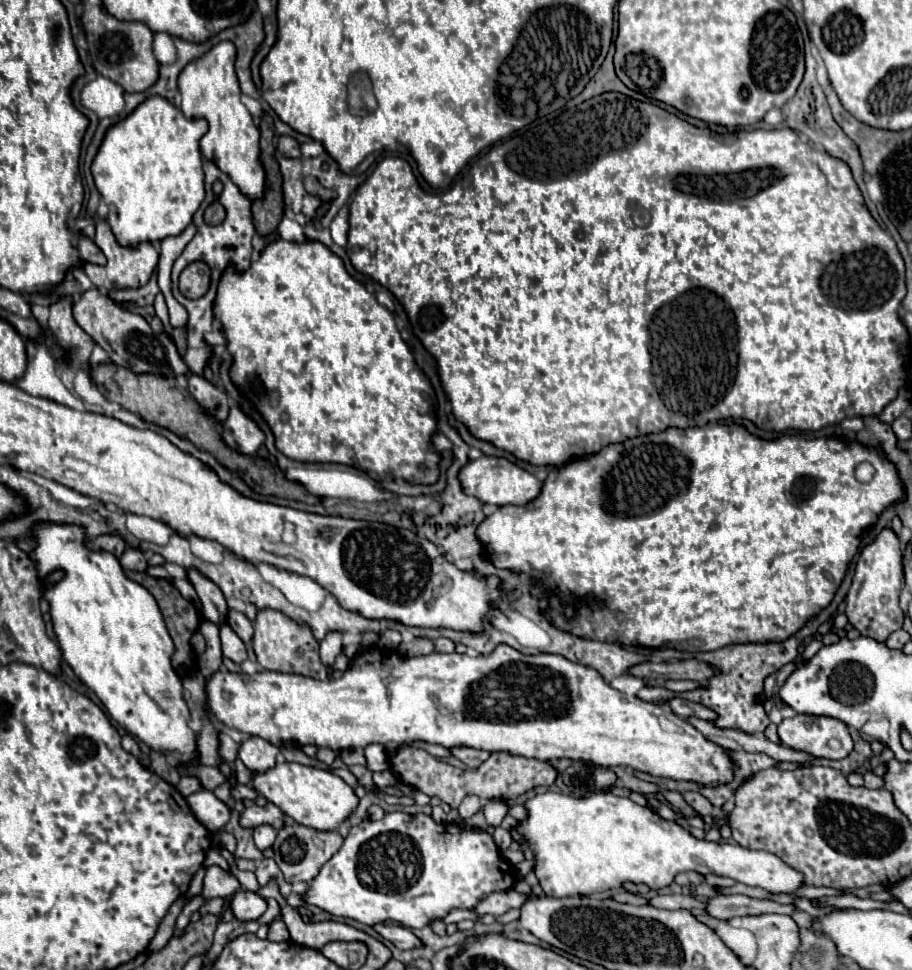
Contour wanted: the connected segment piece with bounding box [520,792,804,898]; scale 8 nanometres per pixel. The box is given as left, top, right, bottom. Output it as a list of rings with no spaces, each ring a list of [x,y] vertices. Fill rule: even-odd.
[[[544,792],[526,802],[528,820],[520,822],[522,834],[528,838],[528,844],[534,852],[534,872],[544,888],[546,896],[566,898],[566,896],[586,896],[594,892],[604,892],[610,888],[620,888],[624,882],[644,882],[652,890],[660,890],[672,884],[678,872],[698,872],[698,874],[716,874],[732,878],[736,882],[758,886],[768,892],[786,892],[792,894],[804,884],[804,874],[784,864],[778,856],[762,850],[748,850],[738,844],[728,842],[706,842],[690,836],[682,826],[672,820],[664,820],[646,806],[634,804],[630,798],[620,798],[612,794],[590,794],[586,798],[574,798],[560,792]]]

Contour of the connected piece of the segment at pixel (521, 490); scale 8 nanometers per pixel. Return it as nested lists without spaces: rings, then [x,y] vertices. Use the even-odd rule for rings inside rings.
[[[482,456],[478,460],[468,462],[468,466],[464,466],[460,472],[460,482],[468,496],[474,496],[480,502],[484,502],[483,512],[486,516],[493,514],[498,509],[497,506],[528,504],[540,494],[542,488],[542,482],[534,474],[518,468],[514,462],[506,458],[494,458],[494,456]],[[489,504],[496,504],[496,506]]]

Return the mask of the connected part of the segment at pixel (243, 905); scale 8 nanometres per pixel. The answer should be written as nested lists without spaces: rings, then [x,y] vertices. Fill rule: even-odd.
[[[240,890],[232,896],[230,906],[234,910],[234,916],[238,920],[258,920],[264,912],[266,912],[266,900],[258,894],[258,892],[248,892],[248,890]]]

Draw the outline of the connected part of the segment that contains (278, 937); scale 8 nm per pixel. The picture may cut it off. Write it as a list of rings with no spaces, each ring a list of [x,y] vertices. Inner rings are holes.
[[[274,920],[270,924],[270,930],[268,930],[268,940],[272,942],[284,942],[284,940],[290,940],[290,934],[288,934],[288,928],[282,920]]]

